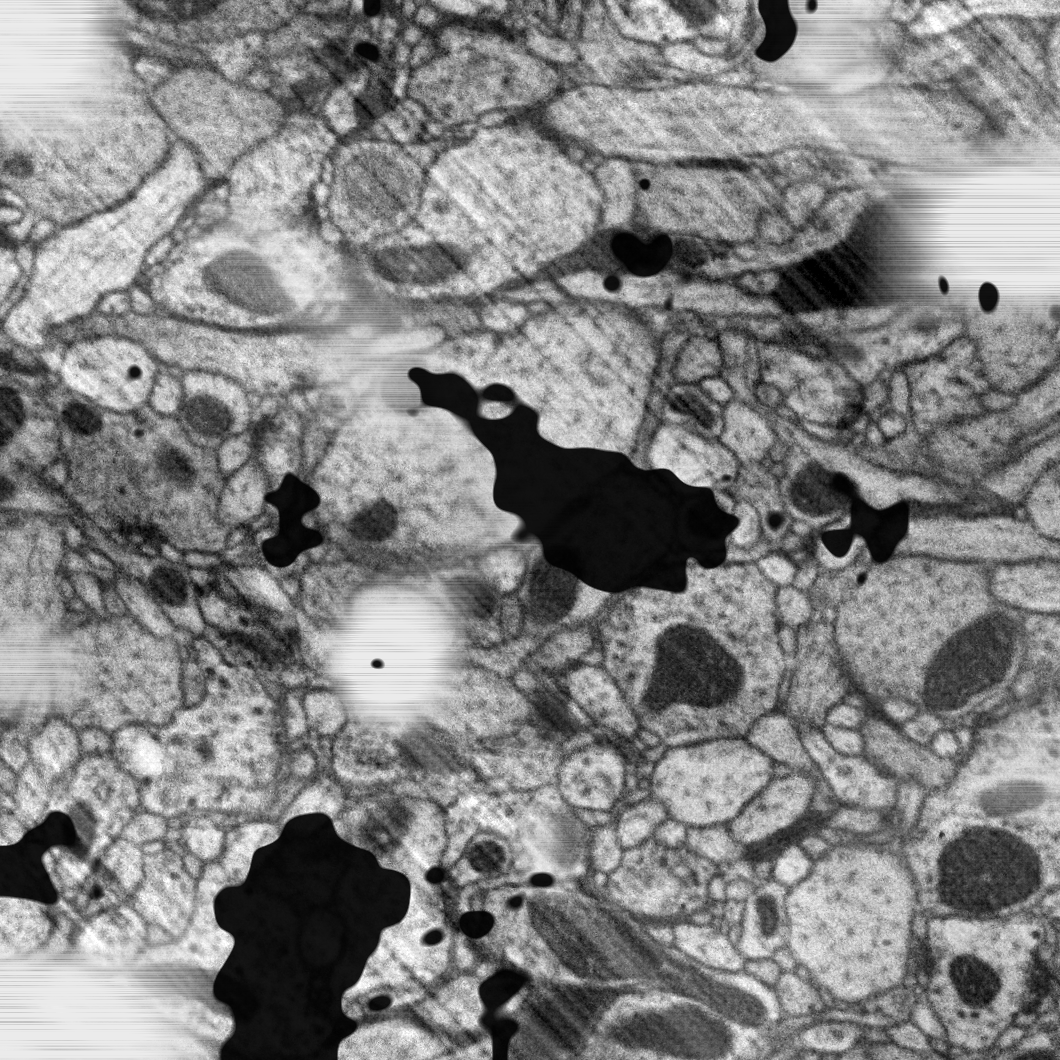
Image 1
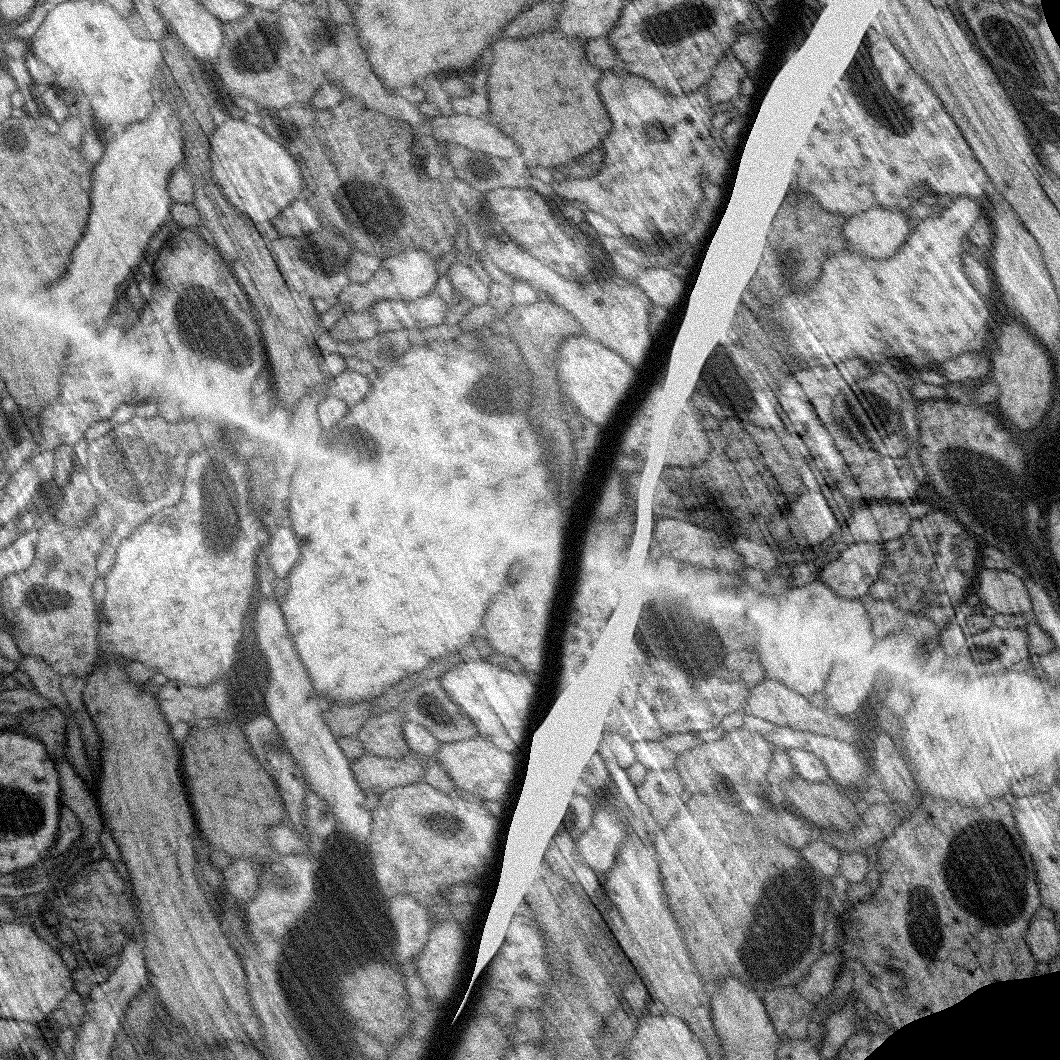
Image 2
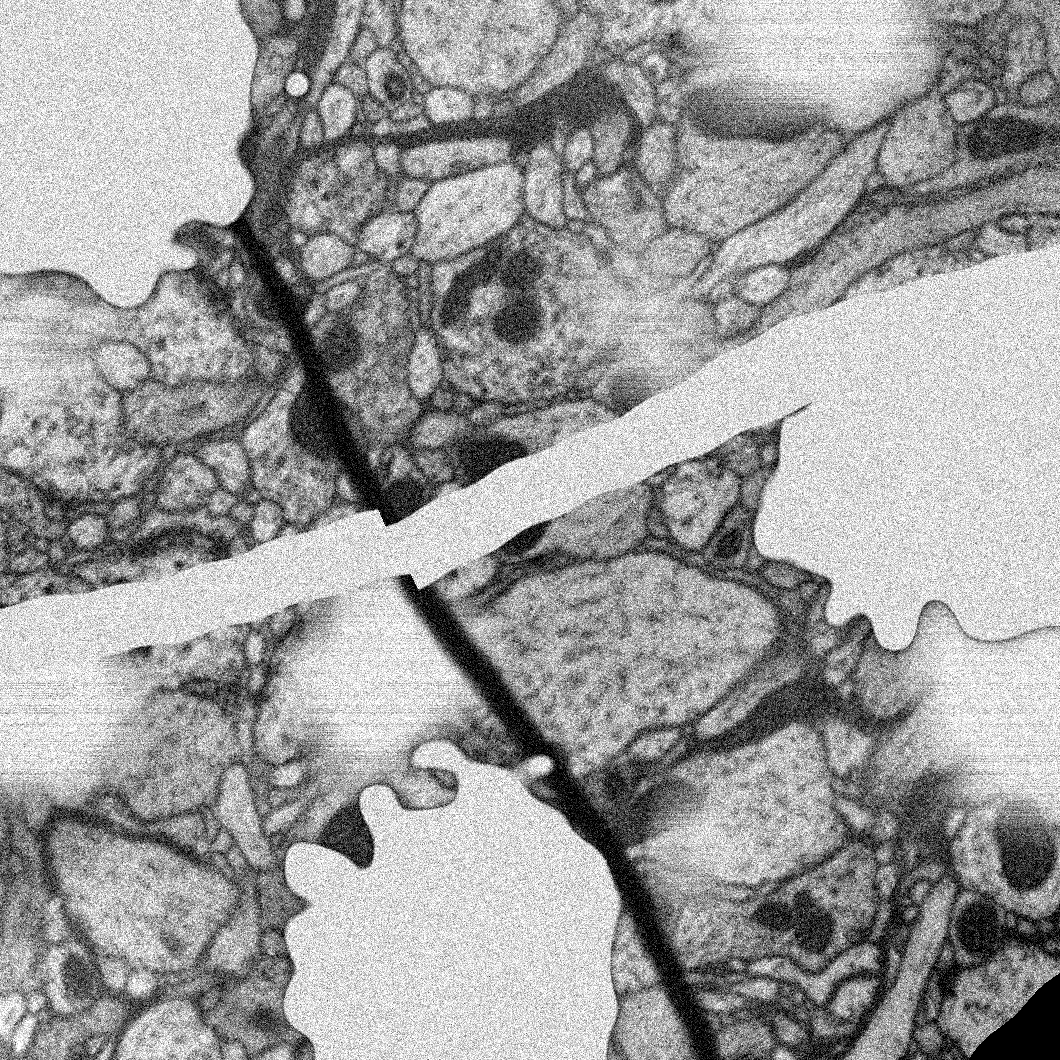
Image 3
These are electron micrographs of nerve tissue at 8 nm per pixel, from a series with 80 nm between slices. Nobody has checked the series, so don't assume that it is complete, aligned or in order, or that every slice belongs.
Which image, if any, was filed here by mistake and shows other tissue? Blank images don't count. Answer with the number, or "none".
none

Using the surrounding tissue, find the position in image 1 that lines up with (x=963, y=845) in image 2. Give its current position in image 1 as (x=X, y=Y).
(x=955, y=859)

